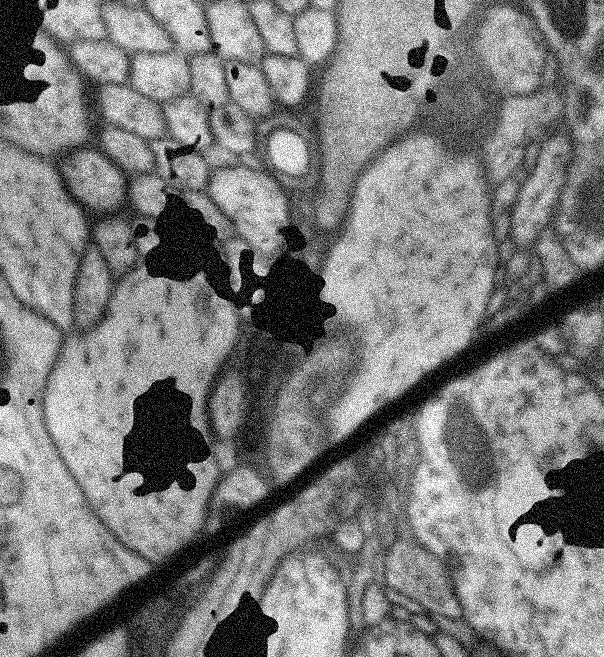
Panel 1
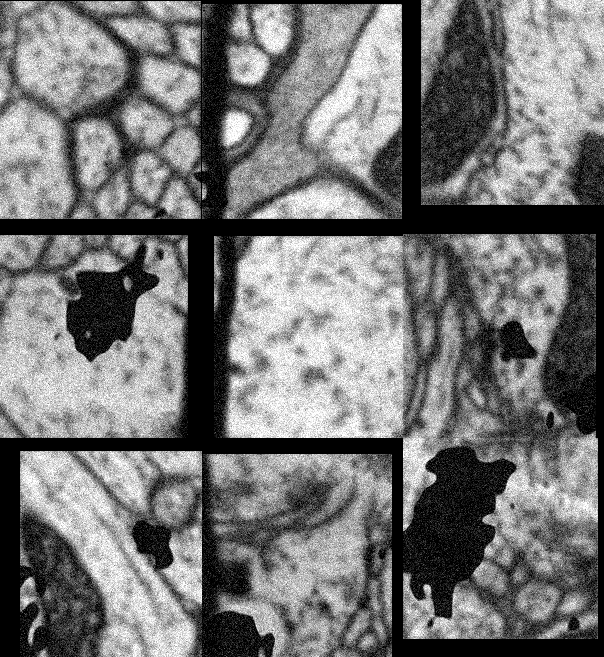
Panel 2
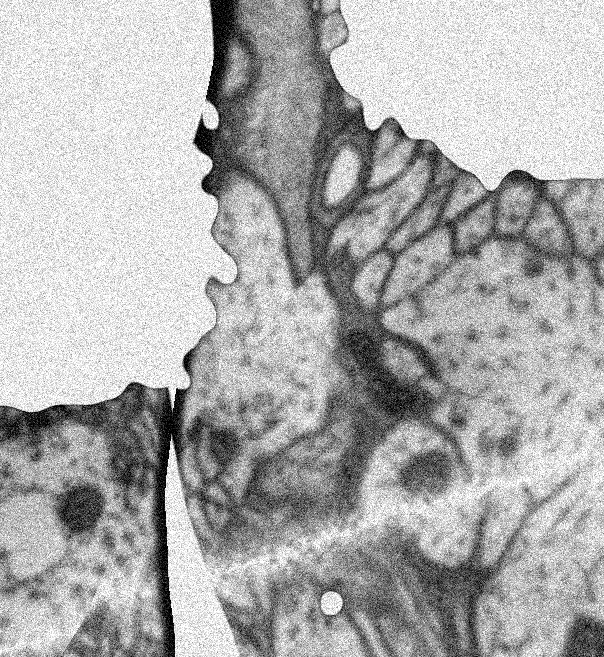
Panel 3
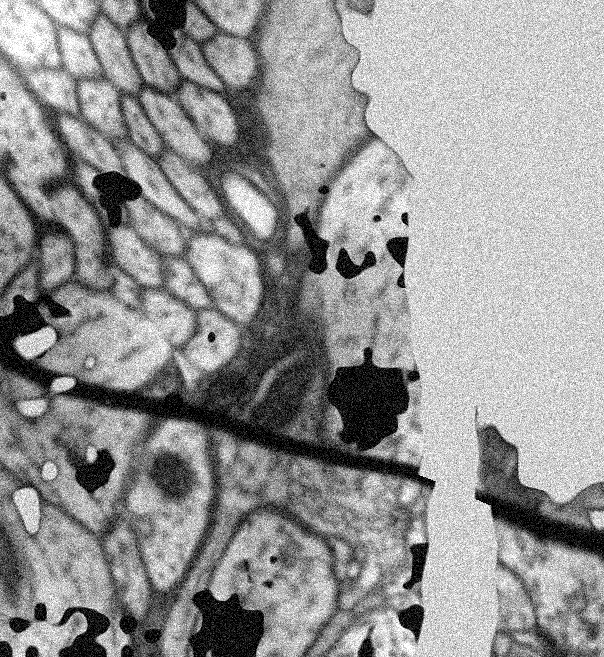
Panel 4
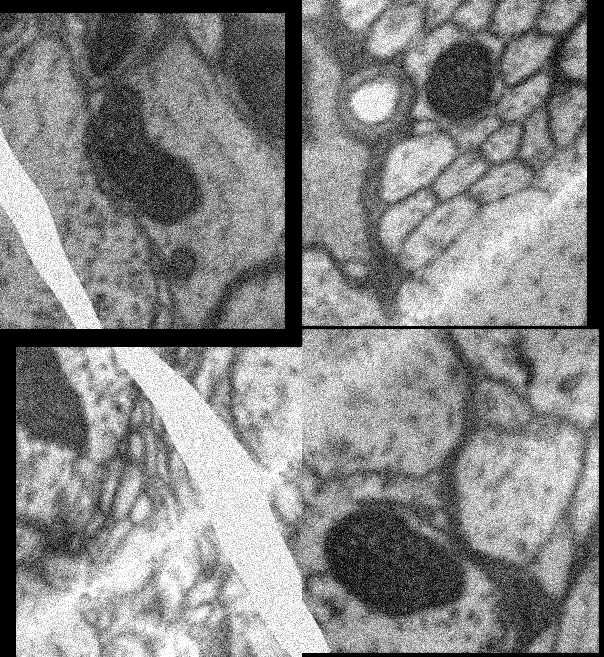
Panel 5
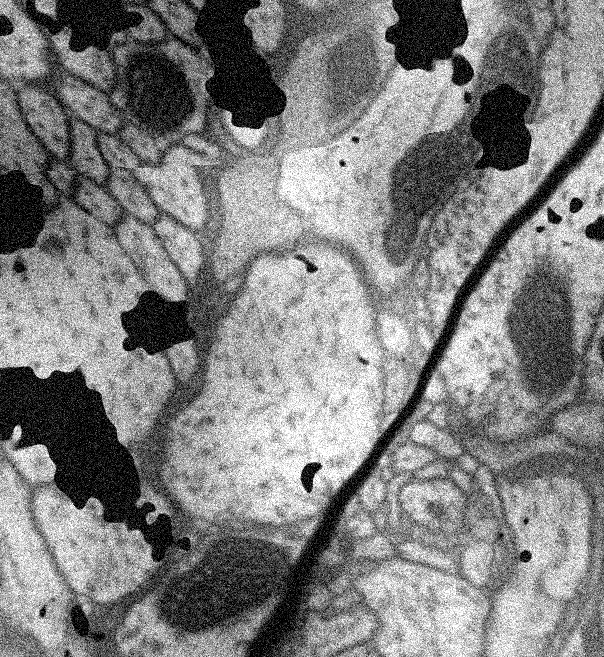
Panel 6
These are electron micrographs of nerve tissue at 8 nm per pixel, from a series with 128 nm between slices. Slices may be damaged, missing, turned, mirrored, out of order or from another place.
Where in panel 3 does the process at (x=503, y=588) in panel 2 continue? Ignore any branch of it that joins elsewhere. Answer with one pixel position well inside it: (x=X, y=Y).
(x=122, y=613)

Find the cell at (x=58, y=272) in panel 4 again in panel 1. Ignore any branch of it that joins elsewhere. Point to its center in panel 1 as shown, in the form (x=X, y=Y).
(x=112, y=234)

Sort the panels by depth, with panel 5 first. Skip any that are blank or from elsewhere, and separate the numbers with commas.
5, 6, 2, 3, 1, 4

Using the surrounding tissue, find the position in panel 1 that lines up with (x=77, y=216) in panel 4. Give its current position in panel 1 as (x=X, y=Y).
(x=105, y=188)

